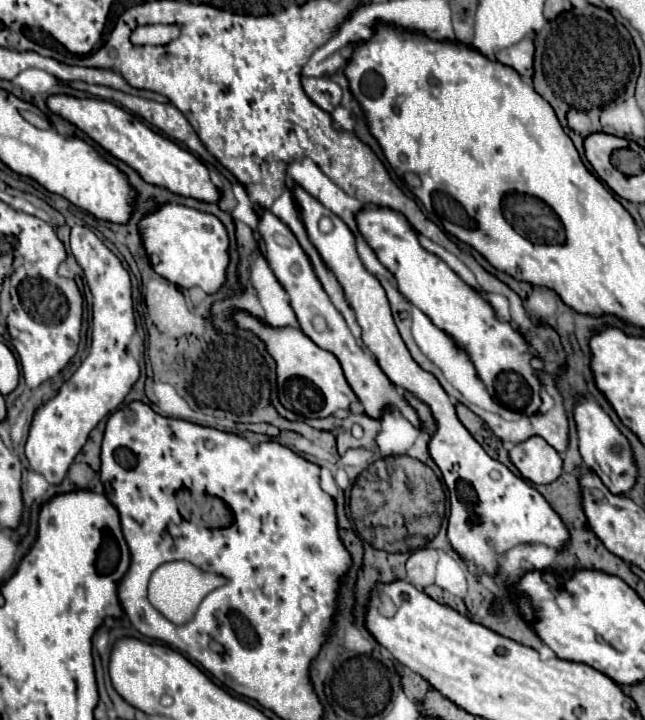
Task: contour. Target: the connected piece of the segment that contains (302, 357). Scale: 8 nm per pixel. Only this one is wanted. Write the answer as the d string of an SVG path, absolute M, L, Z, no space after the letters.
M233 311L231 313L233 323L239 329L251 331L255 337L259 337L267 349L267 353L275 361L275 373L277 373L277 397L281 405L299 417L329 417L337 413L339 409L349 409L349 405L355 401L353 389L349 389L349 383L345 381L343 369L333 357L333 353L321 349L319 345L313 345L301 329L295 327L269 327L261 319L249 315L247 311Z

